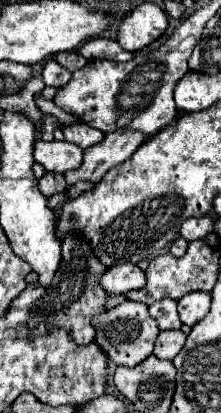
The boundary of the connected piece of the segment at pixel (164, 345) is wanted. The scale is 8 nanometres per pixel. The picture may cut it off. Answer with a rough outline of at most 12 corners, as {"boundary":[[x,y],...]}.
{"boundary":[[182,330],[158,334],[154,356],[174,360],[186,342]]}

